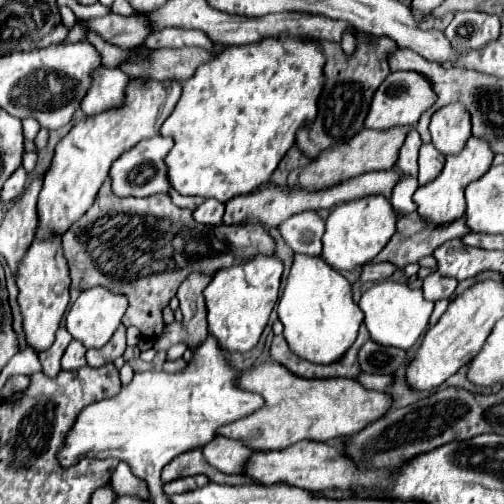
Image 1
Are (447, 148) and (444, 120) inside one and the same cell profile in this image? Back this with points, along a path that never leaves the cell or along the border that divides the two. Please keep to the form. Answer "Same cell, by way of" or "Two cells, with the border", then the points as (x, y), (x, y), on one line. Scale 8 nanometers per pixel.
Same cell, by way of (444, 135)

